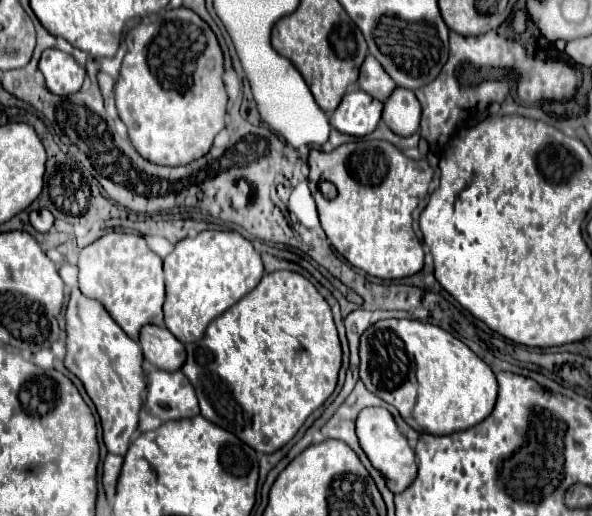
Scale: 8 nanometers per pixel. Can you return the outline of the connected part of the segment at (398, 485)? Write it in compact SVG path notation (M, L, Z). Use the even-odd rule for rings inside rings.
M366 407L358 413L356 435L358 435L360 447L368 455L374 469L378 469L386 477L388 489L392 489L394 495L402 493L416 477L416 455L410 449L406 437L400 435L400 431L394 423L394 417L384 407Z

